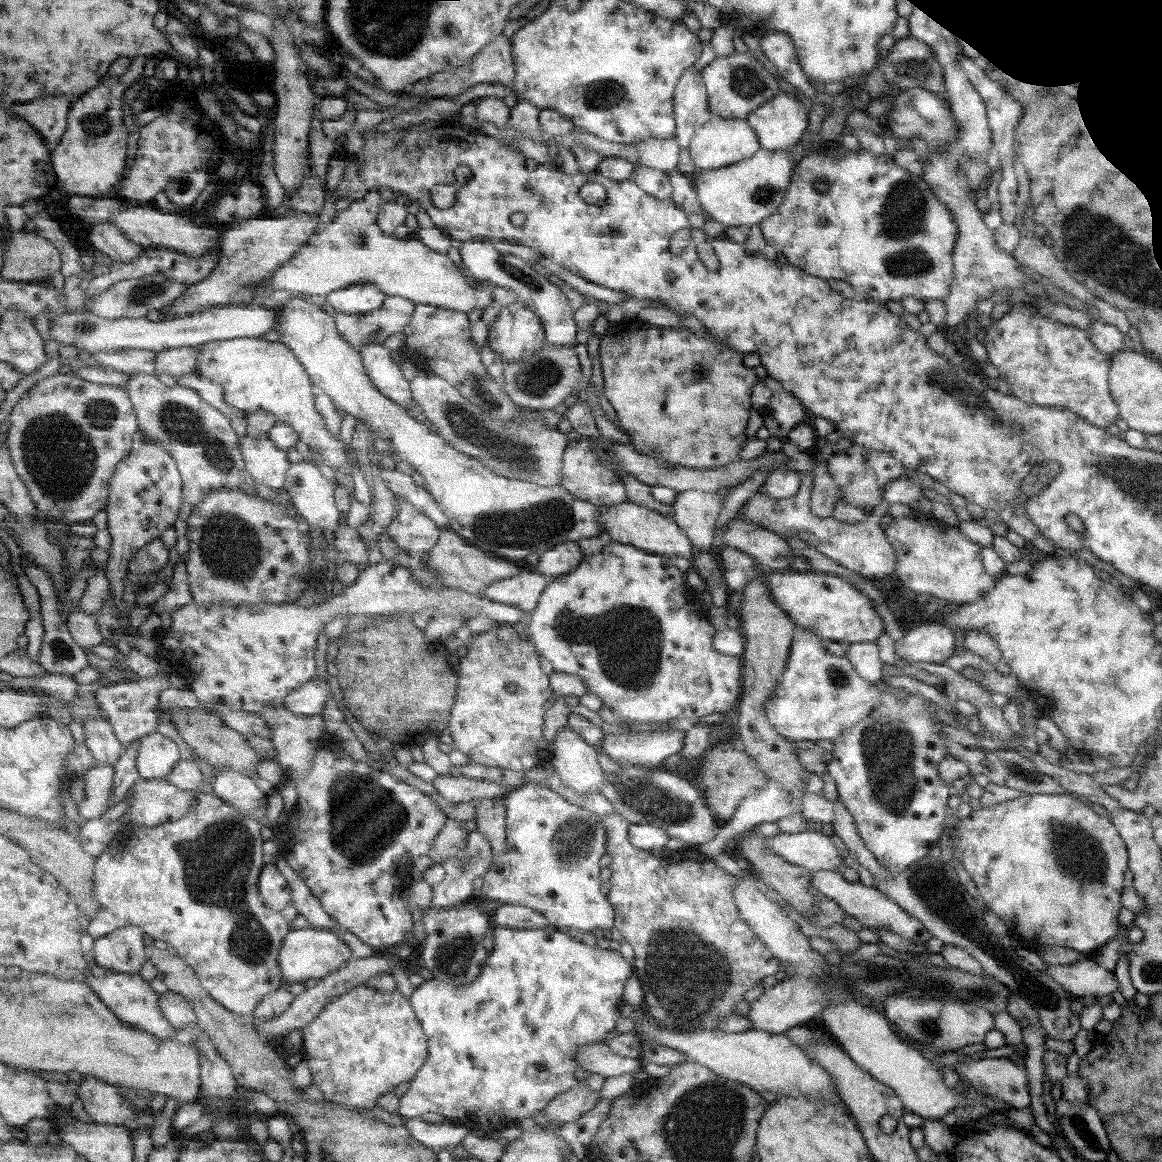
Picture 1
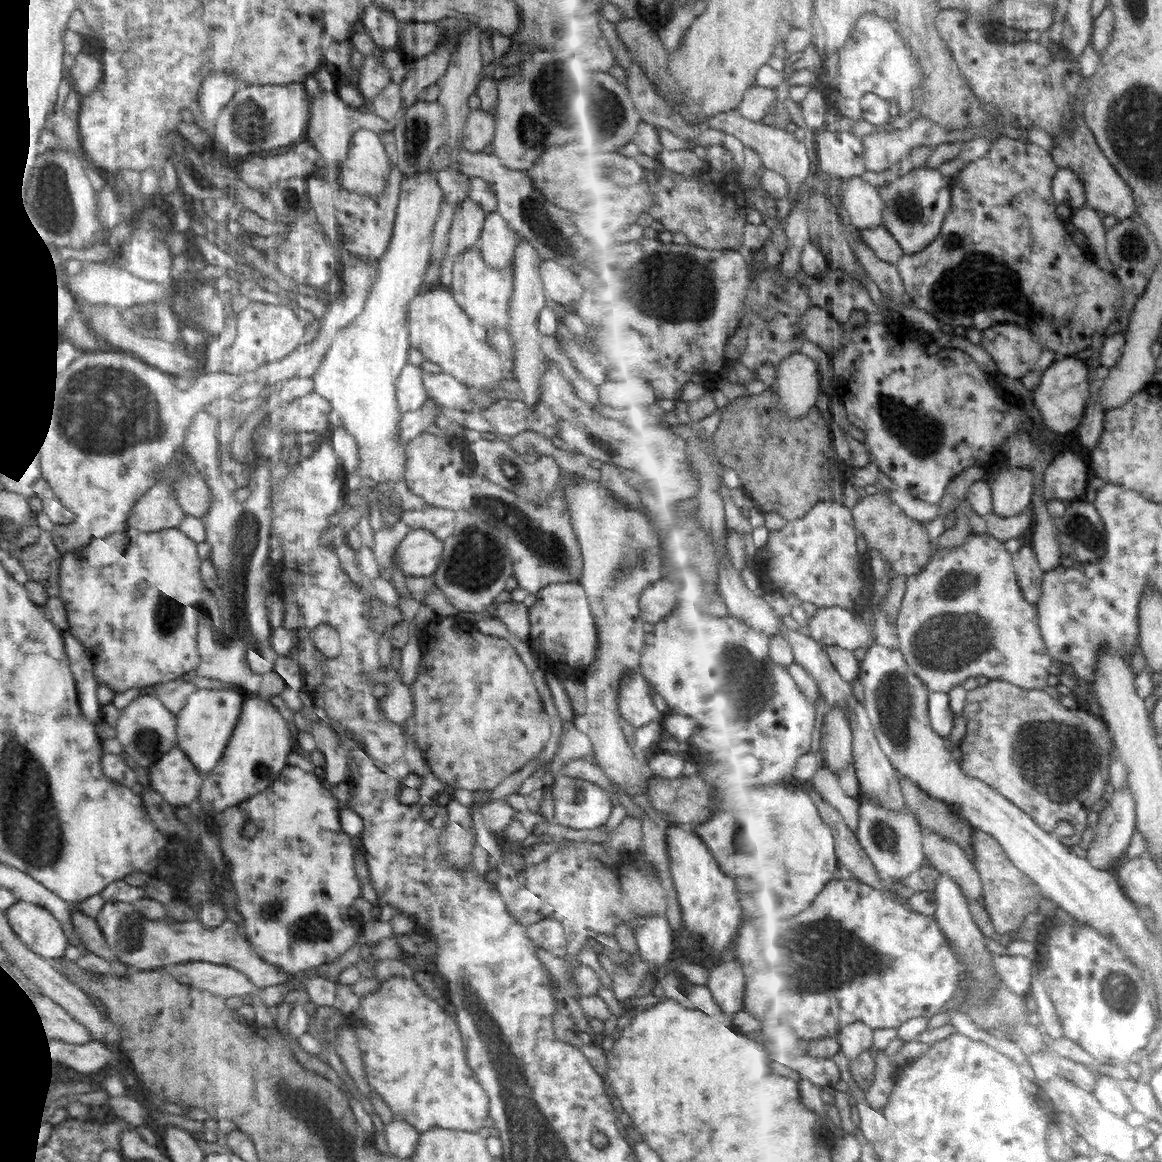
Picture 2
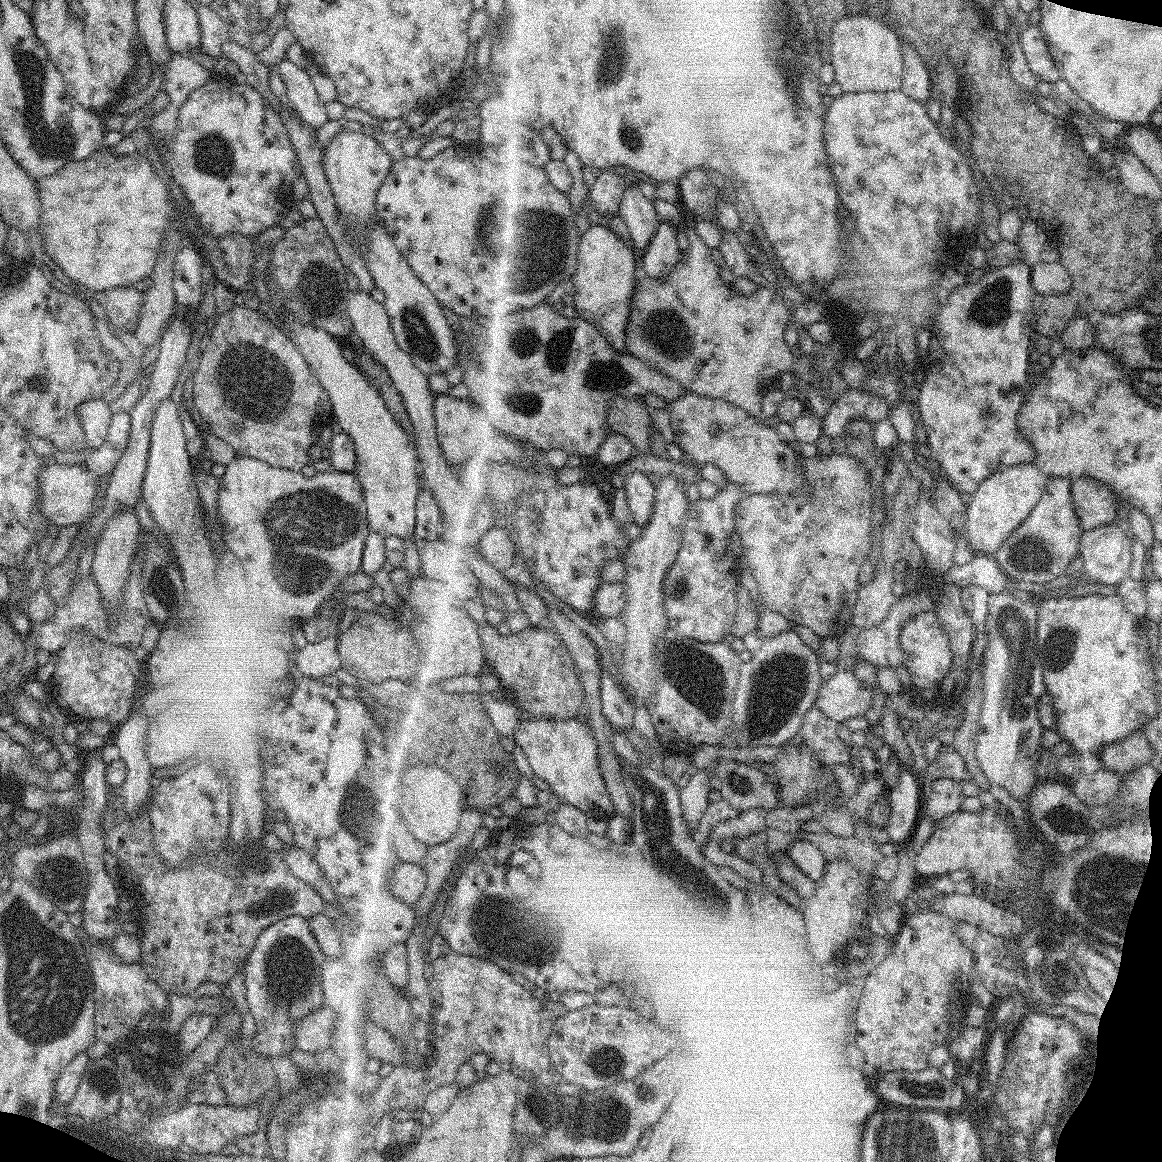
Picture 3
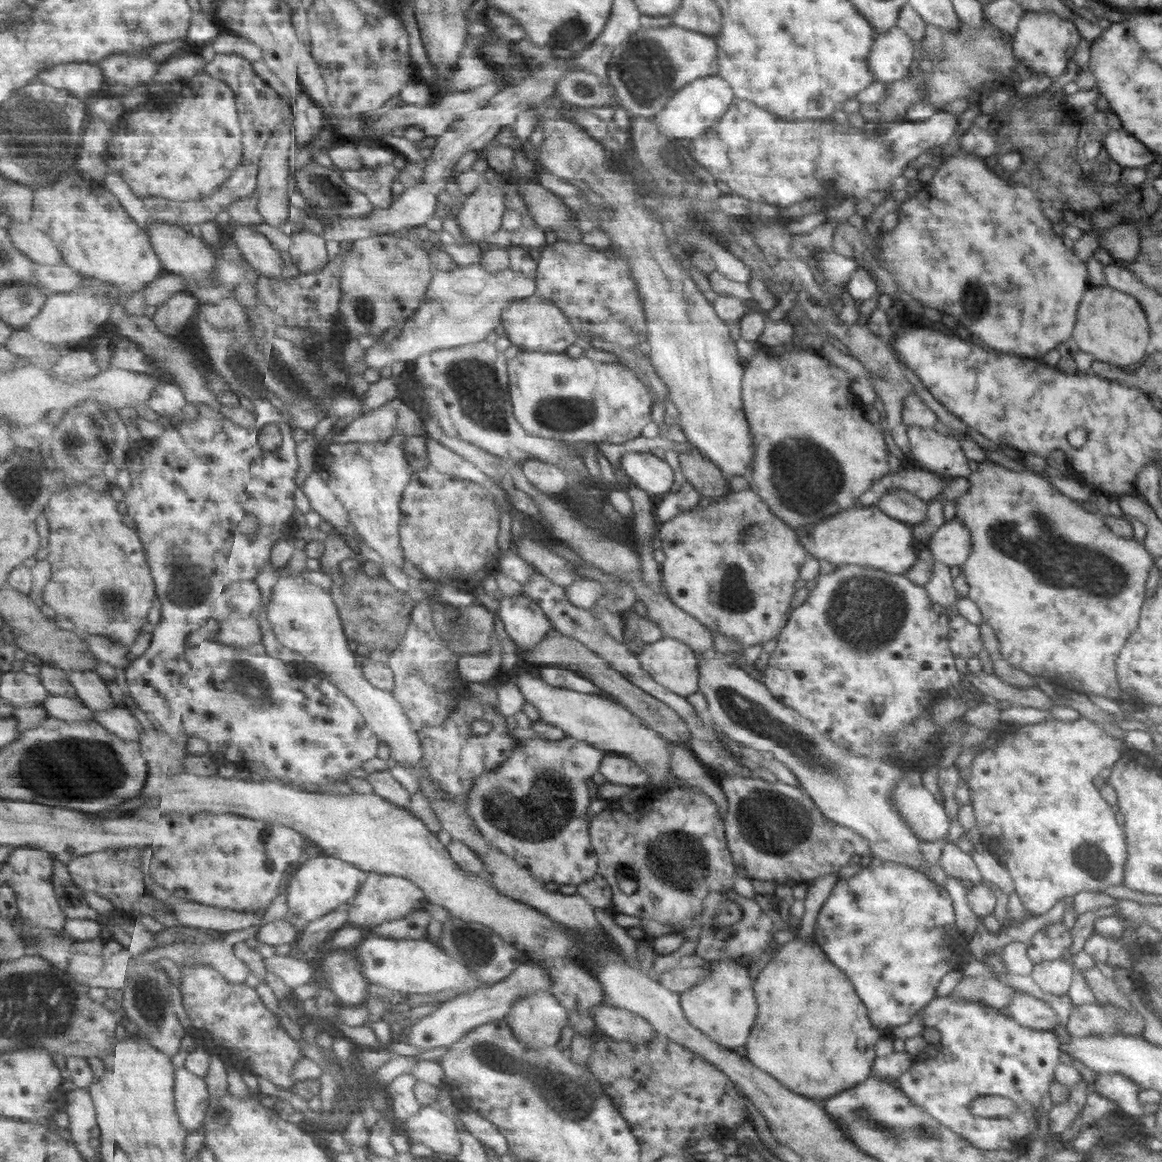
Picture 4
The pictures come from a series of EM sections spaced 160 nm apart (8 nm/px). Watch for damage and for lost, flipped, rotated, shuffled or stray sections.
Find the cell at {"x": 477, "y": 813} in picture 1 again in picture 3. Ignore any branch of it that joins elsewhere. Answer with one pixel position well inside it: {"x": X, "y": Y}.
{"x": 373, "y": 646}

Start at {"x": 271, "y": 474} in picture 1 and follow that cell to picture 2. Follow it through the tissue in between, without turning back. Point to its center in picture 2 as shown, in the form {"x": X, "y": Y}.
{"x": 560, "y": 284}

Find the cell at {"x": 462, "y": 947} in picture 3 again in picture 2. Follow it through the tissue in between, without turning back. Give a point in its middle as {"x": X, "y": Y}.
{"x": 666, "y": 310}

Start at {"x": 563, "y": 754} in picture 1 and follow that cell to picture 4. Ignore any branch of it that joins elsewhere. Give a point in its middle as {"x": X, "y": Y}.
{"x": 526, "y": 623}

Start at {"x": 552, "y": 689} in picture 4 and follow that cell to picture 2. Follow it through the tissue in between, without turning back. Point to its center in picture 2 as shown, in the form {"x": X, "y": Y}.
{"x": 896, "y": 702}

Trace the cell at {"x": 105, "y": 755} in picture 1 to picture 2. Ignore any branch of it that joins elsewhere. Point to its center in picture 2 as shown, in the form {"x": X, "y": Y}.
{"x": 842, "y": 156}

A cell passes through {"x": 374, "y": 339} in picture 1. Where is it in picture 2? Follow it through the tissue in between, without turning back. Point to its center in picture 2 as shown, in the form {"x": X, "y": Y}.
{"x": 412, "y": 425}

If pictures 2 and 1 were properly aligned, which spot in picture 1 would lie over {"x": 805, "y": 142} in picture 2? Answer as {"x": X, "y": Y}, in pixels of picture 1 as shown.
{"x": 82, "y": 684}

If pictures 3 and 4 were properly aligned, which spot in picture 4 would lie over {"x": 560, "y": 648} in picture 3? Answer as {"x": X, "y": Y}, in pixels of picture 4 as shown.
{"x": 474, "y": 523}

